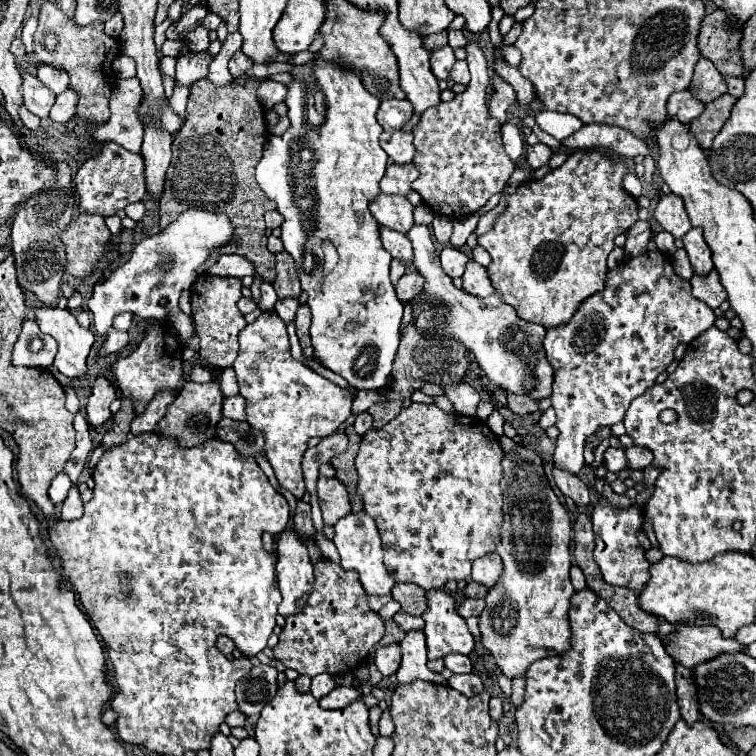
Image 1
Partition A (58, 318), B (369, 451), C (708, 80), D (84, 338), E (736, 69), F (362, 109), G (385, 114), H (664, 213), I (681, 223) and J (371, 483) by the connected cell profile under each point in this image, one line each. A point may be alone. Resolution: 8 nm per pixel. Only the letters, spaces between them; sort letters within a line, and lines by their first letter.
A D
B J
C
E
F
G
H I

